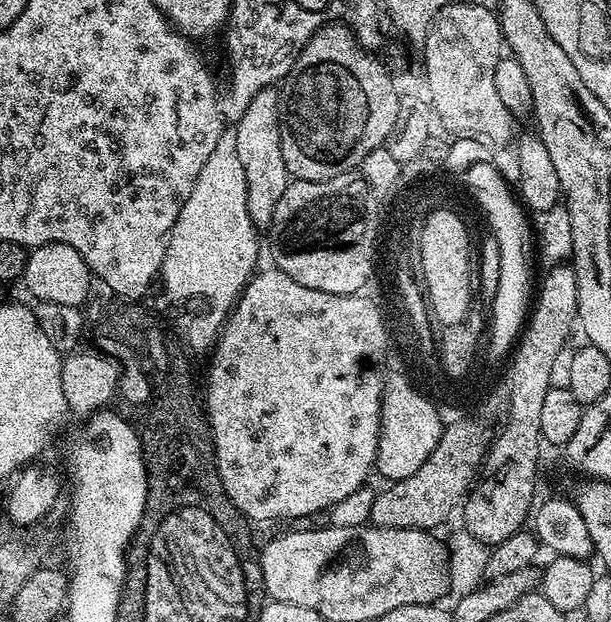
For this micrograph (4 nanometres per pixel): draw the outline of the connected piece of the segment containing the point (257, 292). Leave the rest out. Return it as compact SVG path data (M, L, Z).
M267 266L264 272L256 271L247 281L247 285L239 293L239 299L235 301L227 319L224 320L210 353L212 356L211 365L207 368L205 415L211 425L211 440L215 444L215 469L225 486L225 494L248 521L299 520L302 516L313 515L314 512L323 514L335 503L348 498L349 494L368 483L367 475L372 475L377 458L379 415L385 383L384 373L380 369L384 362L384 339L388 335L389 331L380 324L379 316L376 316L366 295L342 296L329 294L325 290L313 290L309 286L301 286L301 282L293 282L289 274L274 266Z

